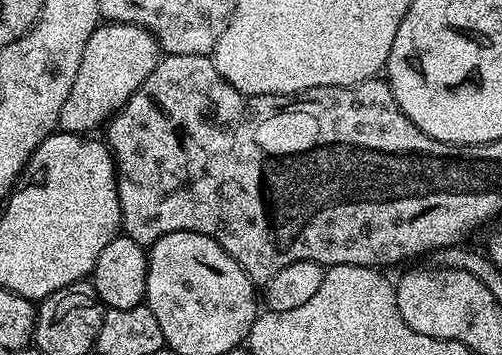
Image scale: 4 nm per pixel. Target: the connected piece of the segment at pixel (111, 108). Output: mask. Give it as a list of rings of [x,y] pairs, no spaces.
[[[110,22],[99,24],[95,32],[91,32],[91,40],[87,40],[87,48],[83,48],[83,60],[79,60],[79,72],[75,72],[75,84],[71,84],[71,92],[67,92],[67,100],[63,100],[63,108],[59,108],[58,127],[67,134],[88,135],[96,126],[104,127],[109,119],[155,72],[161,63],[163,51],[155,36],[141,26],[126,22]]]

